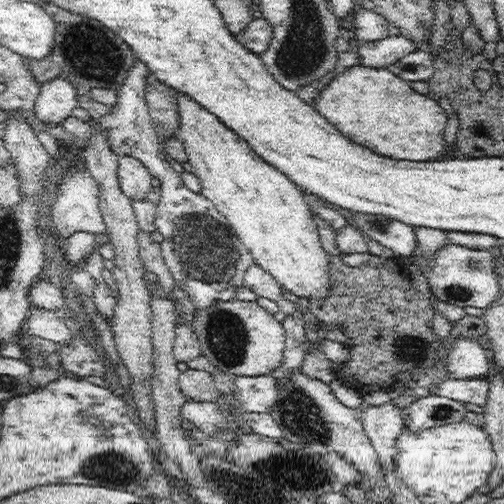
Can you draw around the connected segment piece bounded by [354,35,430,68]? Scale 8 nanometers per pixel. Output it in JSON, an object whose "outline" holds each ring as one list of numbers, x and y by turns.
{"outline":[[389,35,388,38,372,42,360,42,354,52,358,52,360,66,368,68,386,68,388,64,394,64,404,56,416,52,416,50,427,49,430,39,426,45,416,45,402,35]]}

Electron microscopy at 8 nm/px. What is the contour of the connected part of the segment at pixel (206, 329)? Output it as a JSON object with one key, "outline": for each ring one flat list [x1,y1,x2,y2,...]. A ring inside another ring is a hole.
{"outline":[[230,299,218,301,212,308,193,310,193,329,200,341,204,355,217,372,235,376,267,375,277,369,283,361,283,324,274,315,260,307,256,301]]}

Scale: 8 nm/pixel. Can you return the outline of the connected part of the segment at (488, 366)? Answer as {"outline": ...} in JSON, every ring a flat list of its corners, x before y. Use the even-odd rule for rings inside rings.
{"outline":[[459,336,448,352,445,368,450,379,477,379,494,371,492,361,484,353,482,340]]}

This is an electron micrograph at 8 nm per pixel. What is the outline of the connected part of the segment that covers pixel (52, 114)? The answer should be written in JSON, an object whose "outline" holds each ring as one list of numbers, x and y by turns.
{"outline":[[54,78,40,86,32,111,44,124,67,125,72,110,78,106,77,96,76,89,65,78]]}

